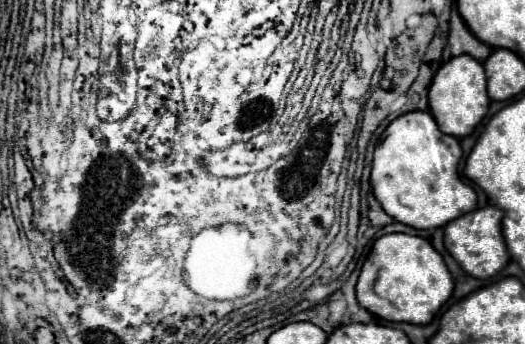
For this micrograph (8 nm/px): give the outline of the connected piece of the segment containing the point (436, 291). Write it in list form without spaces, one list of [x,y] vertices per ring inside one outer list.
[[[389,233],[379,237],[363,263],[357,281],[357,301],[369,313],[395,323],[431,323],[431,319],[451,297],[451,293],[453,279],[441,255],[433,249],[433,245],[427,239],[407,233]]]

